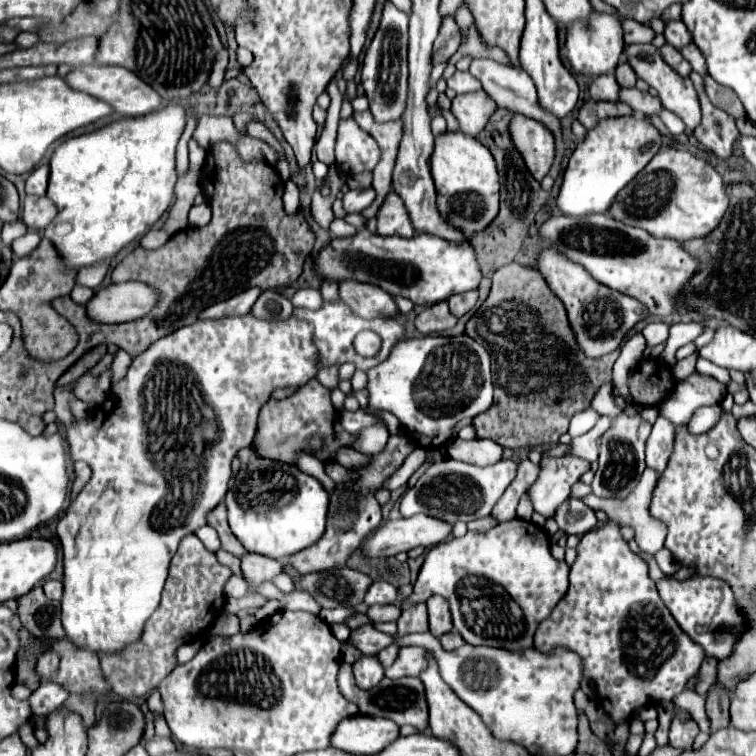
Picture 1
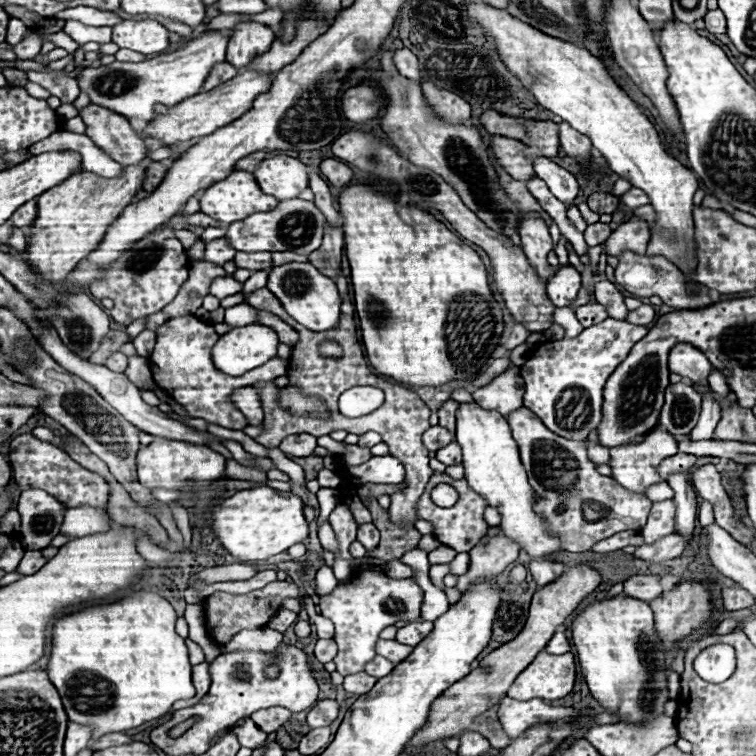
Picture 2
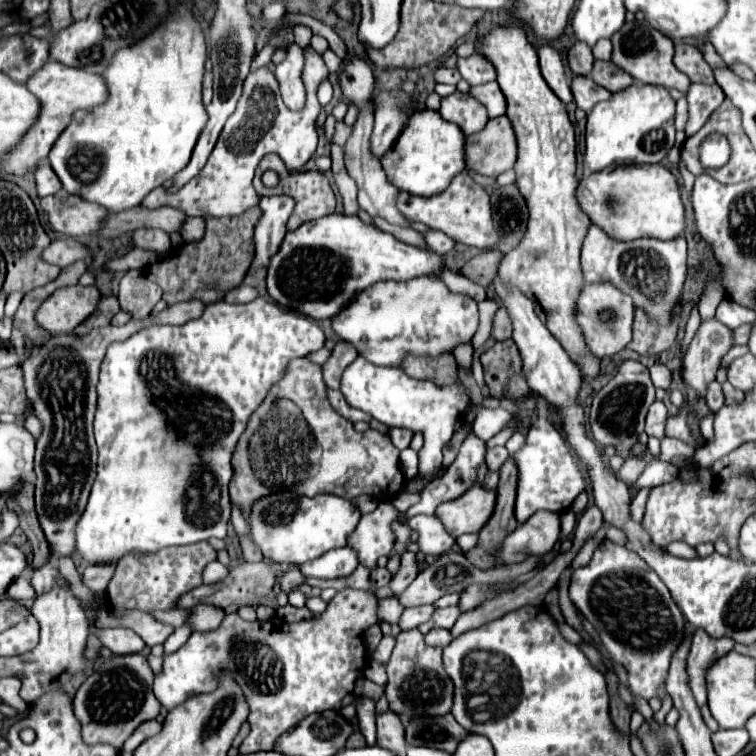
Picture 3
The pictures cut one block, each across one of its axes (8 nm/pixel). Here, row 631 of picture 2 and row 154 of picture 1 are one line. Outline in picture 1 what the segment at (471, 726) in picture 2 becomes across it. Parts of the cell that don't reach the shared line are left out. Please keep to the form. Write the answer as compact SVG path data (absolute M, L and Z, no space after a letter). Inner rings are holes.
M516 114L512 118L512 138L532 176L542 182L554 164L554 134L542 122Z

